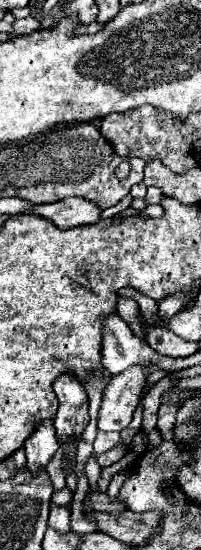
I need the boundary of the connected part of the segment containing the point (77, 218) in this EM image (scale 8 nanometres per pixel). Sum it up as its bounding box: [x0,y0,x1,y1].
[34,198,102,228]

